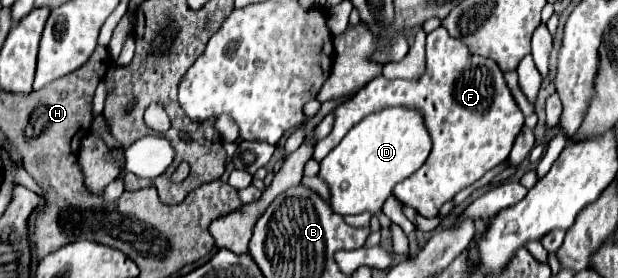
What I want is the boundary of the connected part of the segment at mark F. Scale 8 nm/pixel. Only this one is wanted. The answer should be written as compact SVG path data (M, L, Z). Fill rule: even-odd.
M438 28L426 36L426 70L424 70L424 74L418 80L388 80L384 76L376 76L374 82L368 82L362 90L356 92L356 96L352 100L340 104L336 108L334 128L324 140L320 140L316 144L314 160L320 162L336 144L340 144L340 140L348 134L348 130L352 126L356 126L364 116L378 112L382 108L388 108L388 106L404 106L404 108L420 110L424 114L424 120L426 120L426 126L428 126L428 132L430 132L430 138L434 144L430 156L422 164L422 168L416 170L410 178L398 182L392 190L392 194L396 196L398 202L412 206L424 218L434 218L444 202L452 200L460 190L464 190L466 186L480 180L490 168L504 162L512 150L514 138L518 136L518 132L524 126L524 116L522 116L522 112L518 112L518 106L516 106L510 90L506 90L506 82L504 82L504 76L502 76L502 70L498 68L498 64L490 58L478 58L478 56L470 54L470 50L466 48L464 42L450 38L446 34L446 30Z

